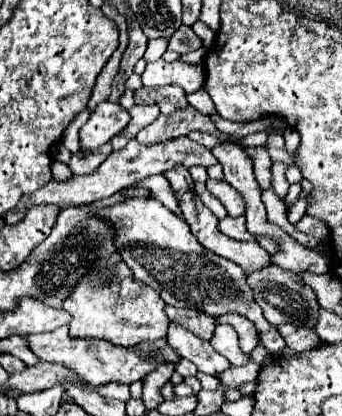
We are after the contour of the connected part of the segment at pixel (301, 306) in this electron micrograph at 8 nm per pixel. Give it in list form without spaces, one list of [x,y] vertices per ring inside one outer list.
[[[270,265],[264,271],[256,271],[256,273],[248,275],[248,285],[254,291],[254,301],[262,307],[264,317],[274,327],[280,327],[284,323],[290,323],[296,327],[306,327],[306,329],[316,327],[318,311],[320,311],[316,293],[308,285],[304,285],[304,281],[296,273],[284,271],[276,265]]]

